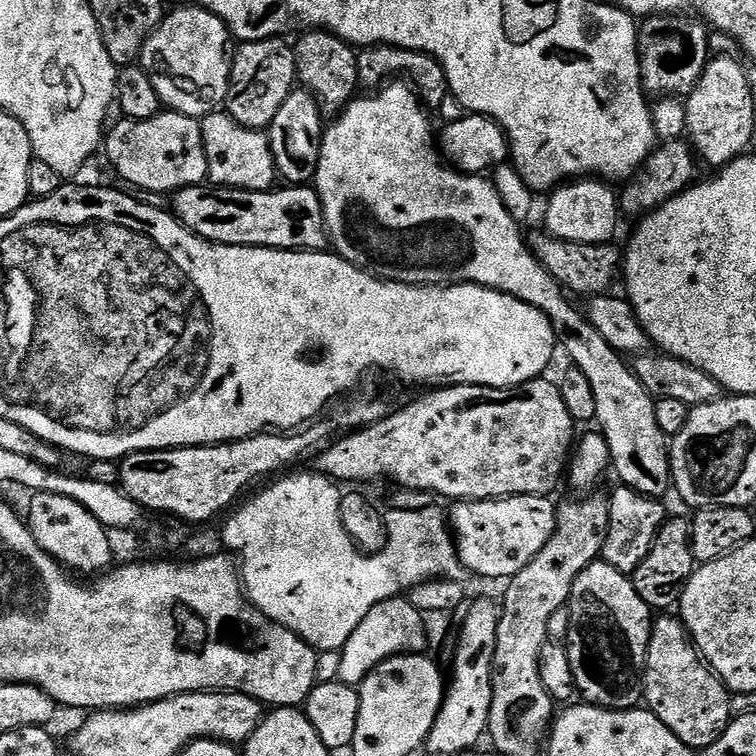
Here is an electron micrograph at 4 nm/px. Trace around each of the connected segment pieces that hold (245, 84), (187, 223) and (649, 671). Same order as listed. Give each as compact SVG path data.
M269 38L267 40L246 40L239 45L240 49L233 51L228 65L228 87L222 93L222 108L234 122L247 128L257 130L267 129L268 123L278 112L281 102L285 100L297 83L296 54L291 43L284 38Z
M205 182L179 189L174 199L176 219L195 236L213 244L289 250L320 250L326 244L320 199L310 186L276 186L267 192L251 192Z
M657 615L653 619L642 665L642 700L647 711L654 713L662 726L670 729L686 746L699 750L713 744L728 727L734 716L733 697L696 651L696 645L692 643L683 620L672 616Z

